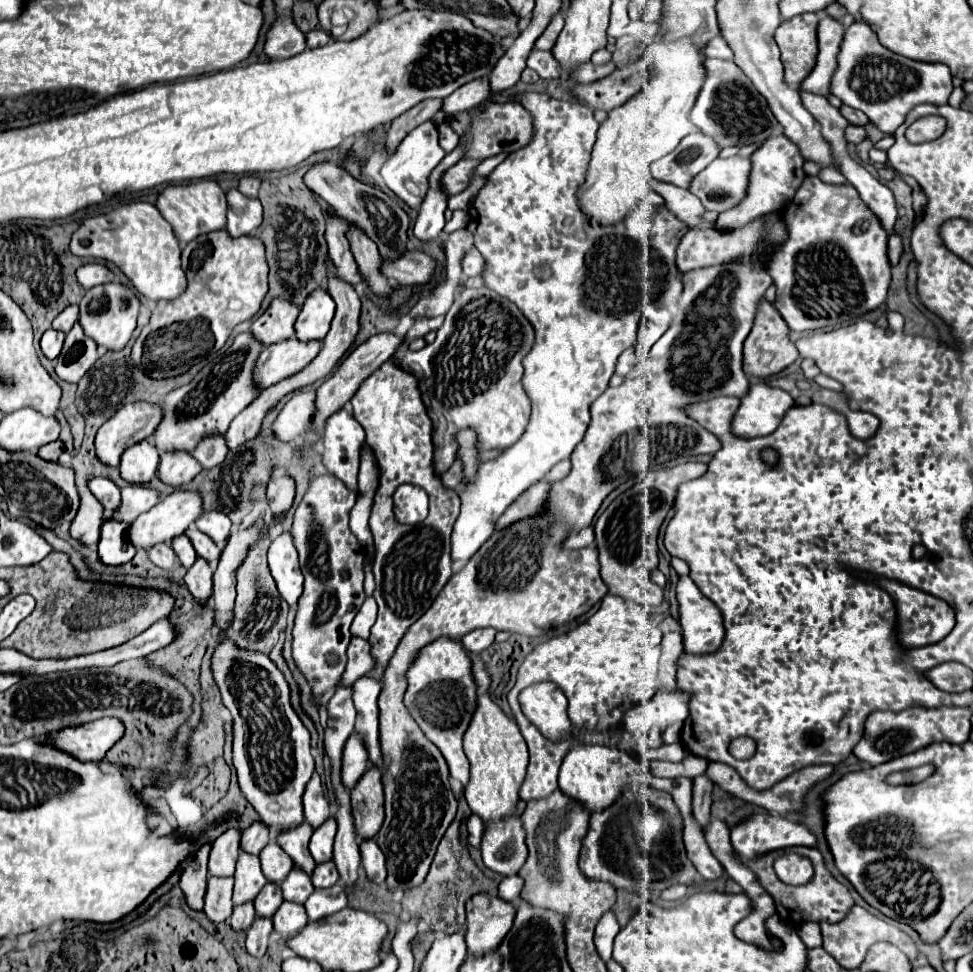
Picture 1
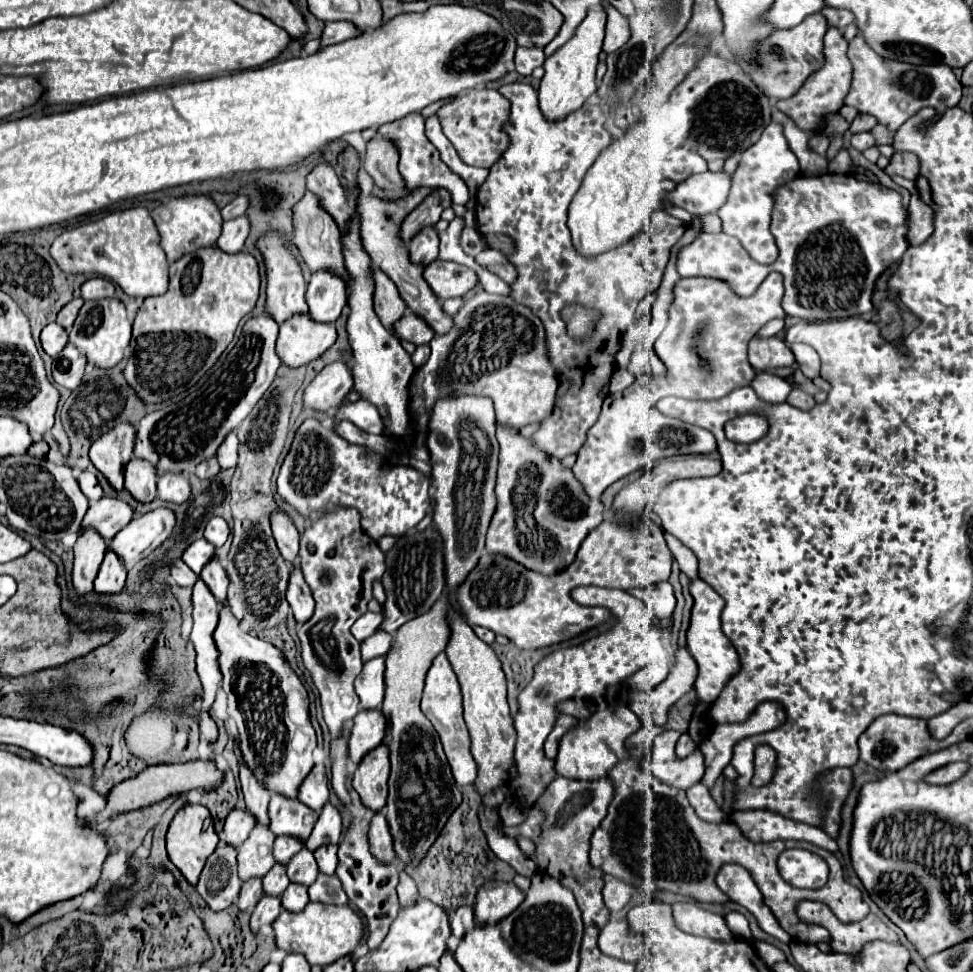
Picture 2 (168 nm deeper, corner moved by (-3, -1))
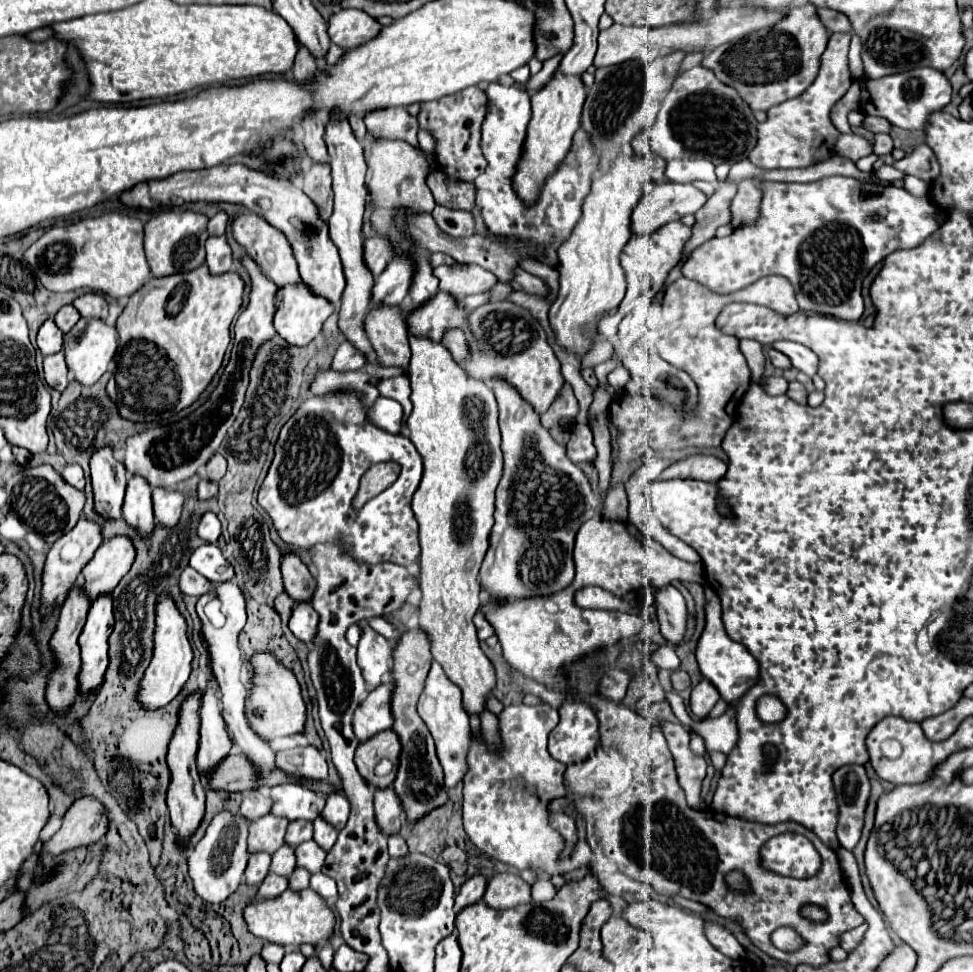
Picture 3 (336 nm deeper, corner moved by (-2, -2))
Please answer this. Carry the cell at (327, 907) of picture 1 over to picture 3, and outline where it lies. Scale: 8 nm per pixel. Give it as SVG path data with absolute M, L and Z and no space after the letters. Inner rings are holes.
M322 872L312 874L312 878L310 878L310 888L312 888L314 892L318 892L328 904L336 902L336 898L338 898L338 886L336 886L336 882L334 882L330 876L322 874Z

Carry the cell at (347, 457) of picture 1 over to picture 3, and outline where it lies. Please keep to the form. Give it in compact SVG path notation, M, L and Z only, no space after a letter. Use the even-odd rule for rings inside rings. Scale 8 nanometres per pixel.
M380 396L376 404L366 412L366 418L370 424L386 432L398 434L402 430L402 406L392 398Z

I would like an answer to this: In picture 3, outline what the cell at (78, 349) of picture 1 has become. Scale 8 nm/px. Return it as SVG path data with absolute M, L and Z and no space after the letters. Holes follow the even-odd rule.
M64 352L52 354L44 358L44 380L58 392L64 392L68 386L68 366L64 360Z

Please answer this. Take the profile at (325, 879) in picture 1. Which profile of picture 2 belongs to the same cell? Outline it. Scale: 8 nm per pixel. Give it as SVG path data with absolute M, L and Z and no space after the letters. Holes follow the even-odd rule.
M323 845L315 851L315 859L319 863L319 871L333 875L337 869L337 845Z

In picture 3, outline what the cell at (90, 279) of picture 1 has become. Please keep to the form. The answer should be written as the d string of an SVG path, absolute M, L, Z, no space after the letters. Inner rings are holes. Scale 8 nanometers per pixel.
M86 292L74 300L74 308L86 318L108 318L108 302L102 292Z

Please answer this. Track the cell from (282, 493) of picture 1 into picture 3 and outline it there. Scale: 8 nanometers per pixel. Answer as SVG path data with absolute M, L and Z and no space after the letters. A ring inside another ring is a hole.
M288 552L282 556L282 576L284 576L286 592L294 598L294 602L312 598L314 578L308 572L306 564L294 552Z

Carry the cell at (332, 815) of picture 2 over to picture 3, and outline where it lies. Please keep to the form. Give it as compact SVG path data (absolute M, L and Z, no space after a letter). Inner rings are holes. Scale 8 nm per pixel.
M328 794L326 796L326 806L322 810L322 818L328 824L332 824L332 826L336 826L336 830L340 830L346 824L348 814L350 814L350 806L342 794Z

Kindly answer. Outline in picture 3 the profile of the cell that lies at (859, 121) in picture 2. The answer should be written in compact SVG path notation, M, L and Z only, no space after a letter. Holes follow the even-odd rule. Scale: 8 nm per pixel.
M866 116L864 118L864 122L862 122L862 126L866 128L866 130L870 130L870 132L888 132L890 130L890 122L886 122L884 118L878 118L878 116Z

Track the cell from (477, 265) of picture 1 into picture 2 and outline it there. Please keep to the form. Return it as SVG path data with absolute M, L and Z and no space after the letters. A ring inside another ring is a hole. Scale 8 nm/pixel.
M485 249L485 251L481 251L475 259L477 259L479 265L483 265L483 267L487 267L489 271L493 271L495 275L499 275L505 283L509 283L509 285L515 283L515 279L517 279L515 265L511 265L511 261L509 261L505 255L501 255L499 251Z

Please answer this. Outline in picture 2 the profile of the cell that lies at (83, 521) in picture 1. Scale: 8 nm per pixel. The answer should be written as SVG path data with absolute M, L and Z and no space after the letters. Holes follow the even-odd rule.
M95 531L83 533L75 547L75 561L73 561L73 587L79 597L93 591L93 581L99 573L99 565L105 557L105 539L99 537Z

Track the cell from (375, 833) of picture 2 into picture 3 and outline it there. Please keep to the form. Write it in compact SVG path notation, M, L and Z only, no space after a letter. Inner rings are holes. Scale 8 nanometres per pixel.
M376 790L374 794L374 812L376 824L384 836L394 836L402 826L402 808L398 806L398 798L394 798L394 790Z

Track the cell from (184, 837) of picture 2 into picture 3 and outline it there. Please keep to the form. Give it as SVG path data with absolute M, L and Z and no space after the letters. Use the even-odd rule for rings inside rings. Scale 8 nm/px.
M200 692L184 700L180 708L180 724L168 746L168 766L172 772L172 780L168 786L168 810L170 810L172 826L178 832L178 844L186 844L204 818L204 788L194 762L196 750L198 750L198 708L200 708L198 698L200 698Z

